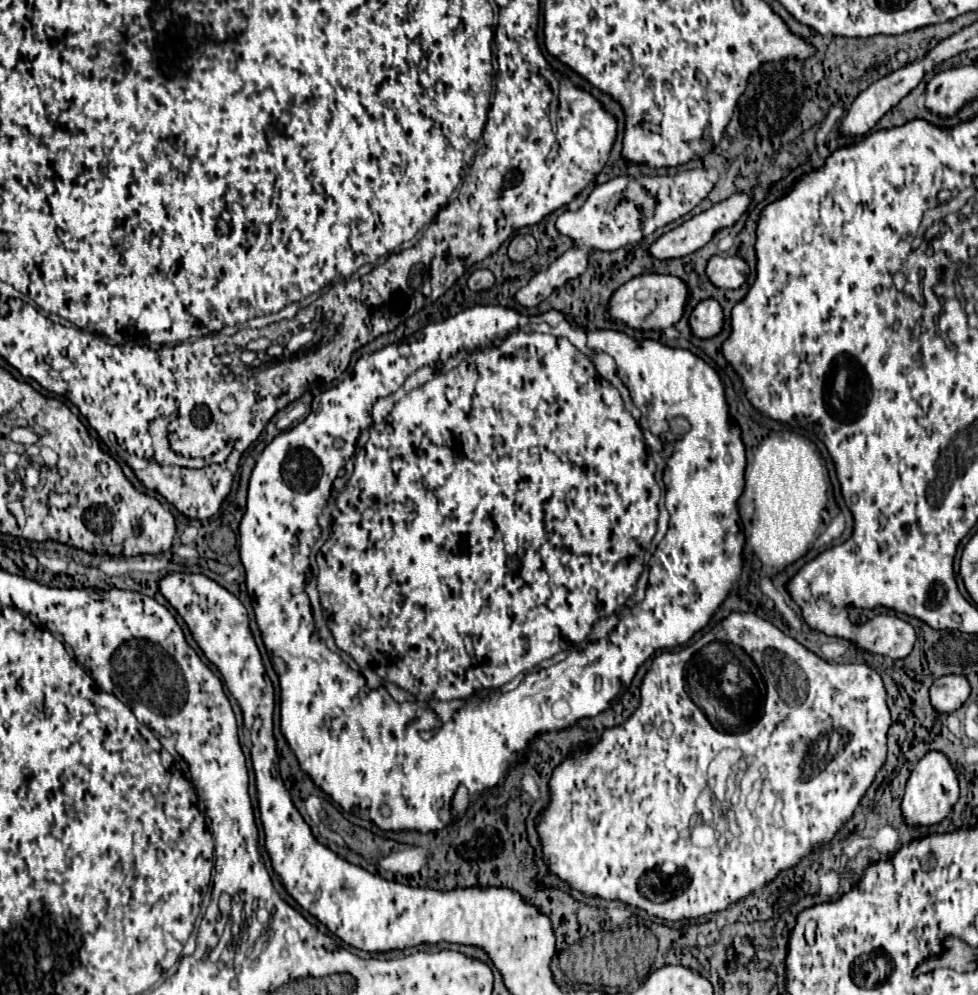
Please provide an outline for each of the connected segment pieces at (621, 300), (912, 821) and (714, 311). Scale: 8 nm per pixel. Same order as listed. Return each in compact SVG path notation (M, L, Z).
M642 274L642 276L628 280L626 284L622 284L610 296L608 318L614 322L622 322L634 330L644 330L644 332L666 330L682 318L686 300L688 300L688 290L680 278L666 276L666 274Z
M928 752L908 778L902 798L902 818L908 826L932 826L942 822L958 802L958 778L950 766L950 760L940 752Z
M714 298L702 300L692 308L688 322L694 336L712 338L722 330L722 322L724 322L722 308Z

